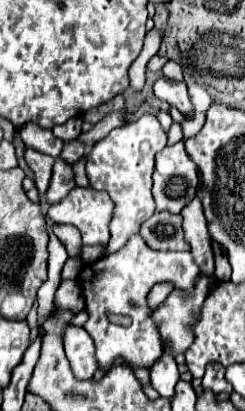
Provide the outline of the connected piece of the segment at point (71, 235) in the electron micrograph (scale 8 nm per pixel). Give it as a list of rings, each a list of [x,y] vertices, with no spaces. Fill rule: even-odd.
[[[53,225],[51,229],[59,237],[59,241],[67,247],[69,257],[79,257],[81,233],[77,233],[77,229],[73,229],[73,225]]]

